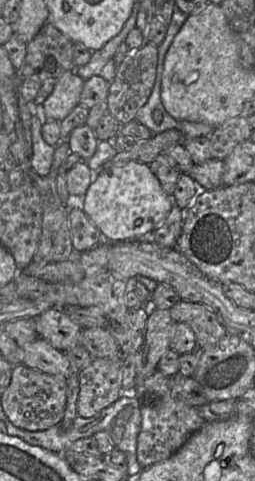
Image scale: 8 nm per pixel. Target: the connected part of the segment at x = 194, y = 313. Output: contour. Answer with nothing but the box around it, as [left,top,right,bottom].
[169,300,227,350]

